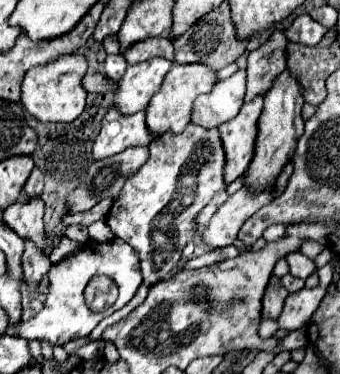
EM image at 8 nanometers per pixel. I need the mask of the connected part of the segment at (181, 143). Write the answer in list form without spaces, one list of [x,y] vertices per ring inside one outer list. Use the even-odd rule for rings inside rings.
[[[188,125],[180,135],[166,133],[150,143],[148,161],[126,179],[106,217],[112,233],[138,251],[144,277],[134,299],[112,315],[128,315],[134,311],[146,299],[150,287],[168,277],[176,267],[184,245],[196,235],[196,213],[224,189],[224,149],[218,129]]]

